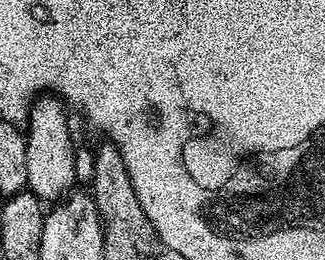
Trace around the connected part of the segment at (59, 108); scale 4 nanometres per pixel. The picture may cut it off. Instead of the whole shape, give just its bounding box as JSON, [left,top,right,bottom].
[25,96,76,201]

